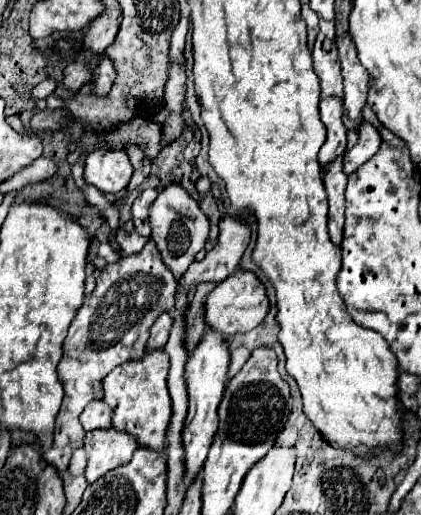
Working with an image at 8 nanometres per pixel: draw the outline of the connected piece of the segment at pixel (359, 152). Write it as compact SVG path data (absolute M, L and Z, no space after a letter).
M363 119L357 127L357 133L359 133L357 143L353 145L353 149L349 149L343 155L343 169L347 175L351 175L359 165L369 161L379 151L379 145L381 145L381 137L369 121Z

